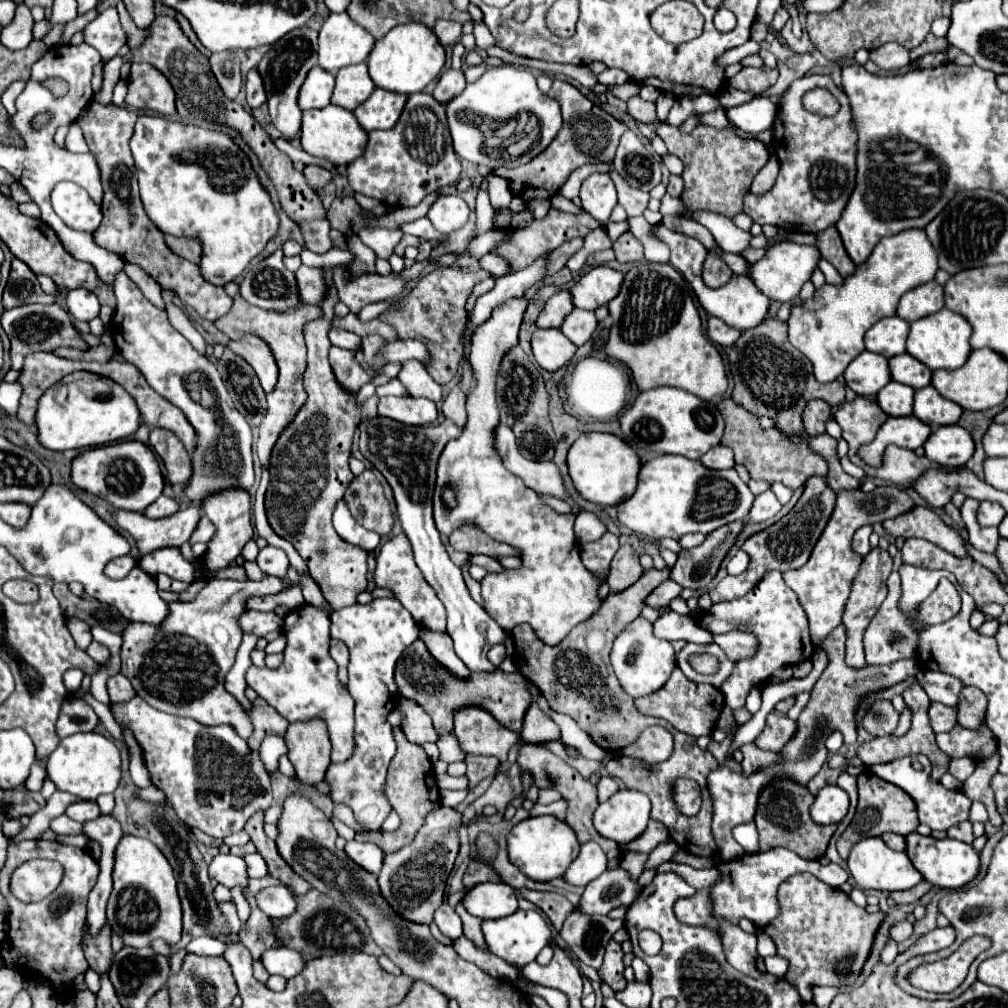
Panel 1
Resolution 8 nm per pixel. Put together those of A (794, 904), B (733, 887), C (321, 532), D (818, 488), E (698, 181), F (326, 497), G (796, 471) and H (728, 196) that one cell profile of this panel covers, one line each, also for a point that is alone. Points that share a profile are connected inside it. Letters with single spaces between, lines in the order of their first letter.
A
B
C F
D
E H
G

